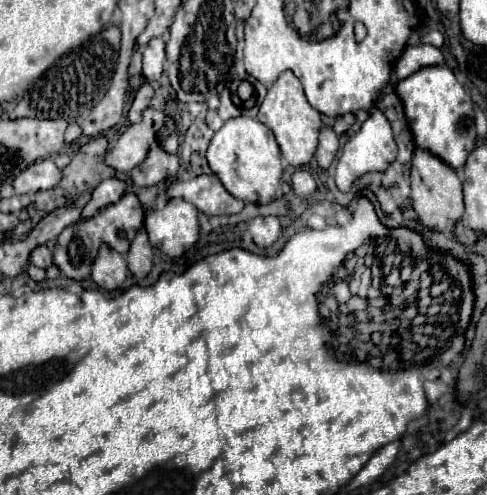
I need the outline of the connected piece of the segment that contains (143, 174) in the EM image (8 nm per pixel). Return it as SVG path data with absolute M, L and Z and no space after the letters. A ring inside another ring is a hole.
M152 148L150 152L152 158L146 158L140 166L136 166L130 172L130 180L136 186L152 186L158 184L162 180L166 180L168 176L174 178L178 172L178 158L164 154L160 148Z

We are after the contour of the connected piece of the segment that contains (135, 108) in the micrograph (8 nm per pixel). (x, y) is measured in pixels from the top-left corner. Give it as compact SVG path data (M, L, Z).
M144 84L144 86L142 86L138 92L136 92L136 98L134 98L132 108L130 108L130 112L128 112L130 122L140 120L142 112L144 112L144 110L150 106L152 98L154 98L154 90L152 90L152 86L150 86L150 84Z

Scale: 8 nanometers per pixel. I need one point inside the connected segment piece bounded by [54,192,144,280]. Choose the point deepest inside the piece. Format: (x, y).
(116, 225)

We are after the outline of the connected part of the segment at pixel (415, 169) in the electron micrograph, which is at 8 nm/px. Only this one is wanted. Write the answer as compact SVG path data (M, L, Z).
M416 148L412 158L412 208L416 210L420 222L434 230L434 232L446 232L448 220L458 222L464 216L464 202L462 202L462 184L456 176L456 172L444 164L440 158L432 156L426 150Z

